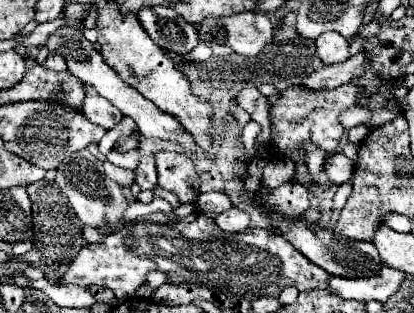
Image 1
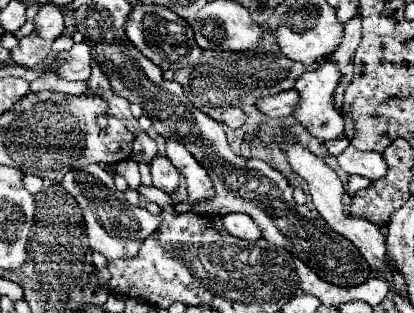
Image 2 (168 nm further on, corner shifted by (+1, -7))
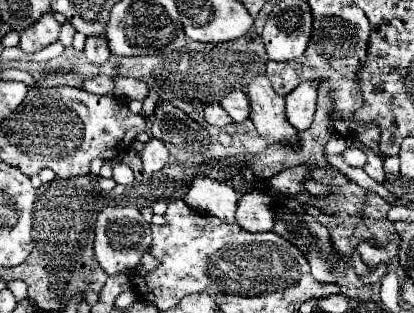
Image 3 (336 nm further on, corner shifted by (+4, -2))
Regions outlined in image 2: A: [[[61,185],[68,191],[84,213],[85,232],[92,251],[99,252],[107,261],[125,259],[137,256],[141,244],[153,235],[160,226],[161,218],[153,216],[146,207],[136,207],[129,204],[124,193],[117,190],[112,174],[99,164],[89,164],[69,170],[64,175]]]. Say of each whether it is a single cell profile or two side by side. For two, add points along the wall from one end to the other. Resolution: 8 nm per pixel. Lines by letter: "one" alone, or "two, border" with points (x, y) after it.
A: one

